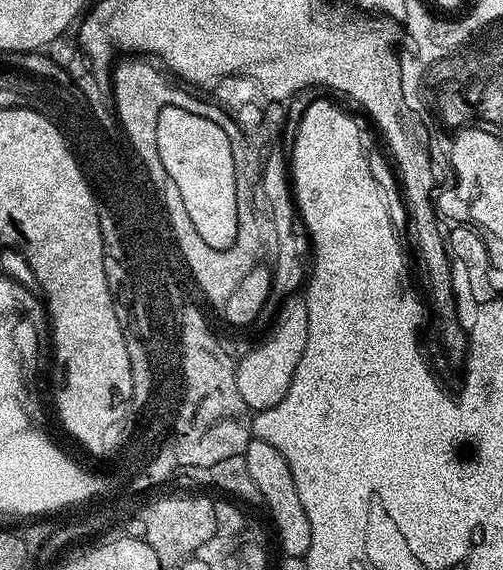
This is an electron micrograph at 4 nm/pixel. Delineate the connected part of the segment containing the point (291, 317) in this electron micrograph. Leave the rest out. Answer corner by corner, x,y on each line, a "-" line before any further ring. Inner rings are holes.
295,292
288,298
281,299
278,310
278,323
274,331
259,346
254,346
241,359
237,359
236,387
244,396
251,412
267,410
288,392
288,384
292,384
292,376
296,372
296,364
300,364
300,356
304,356
304,344
308,344
308,304
301,293

